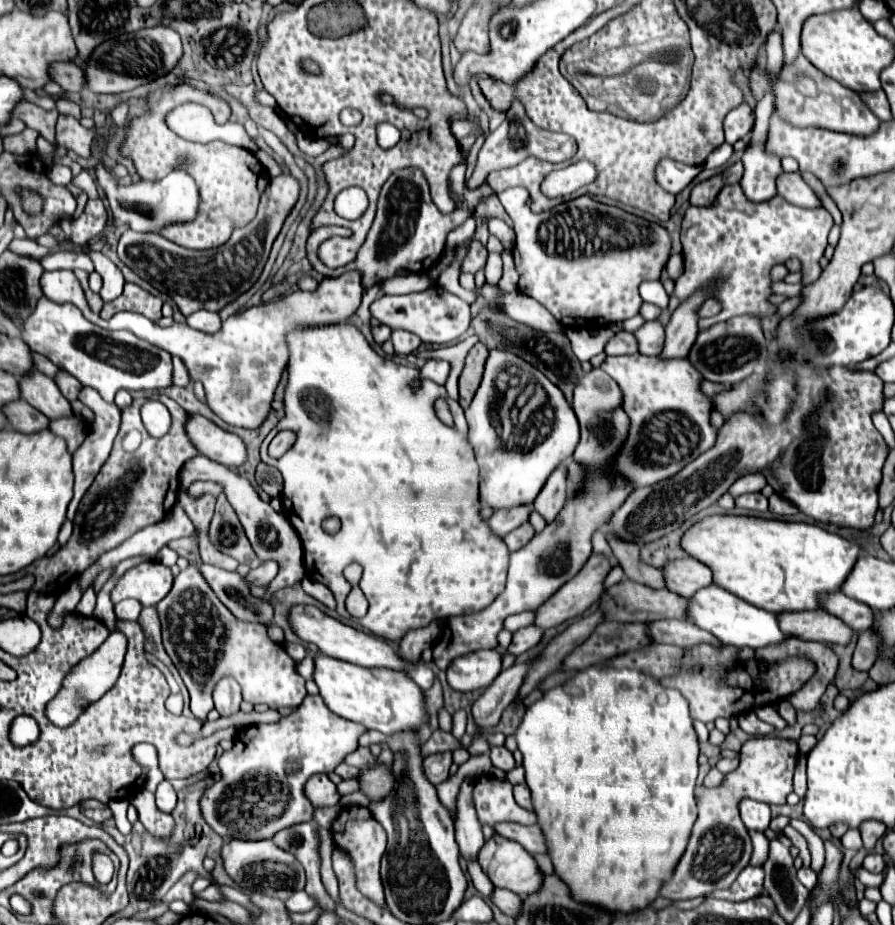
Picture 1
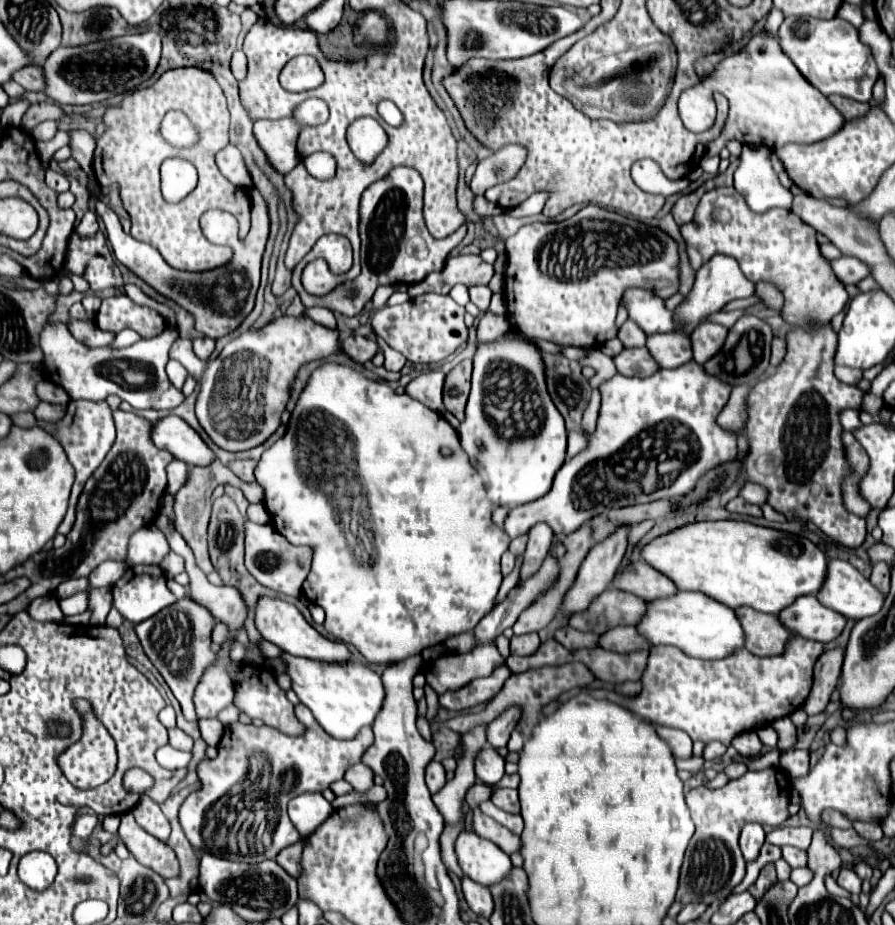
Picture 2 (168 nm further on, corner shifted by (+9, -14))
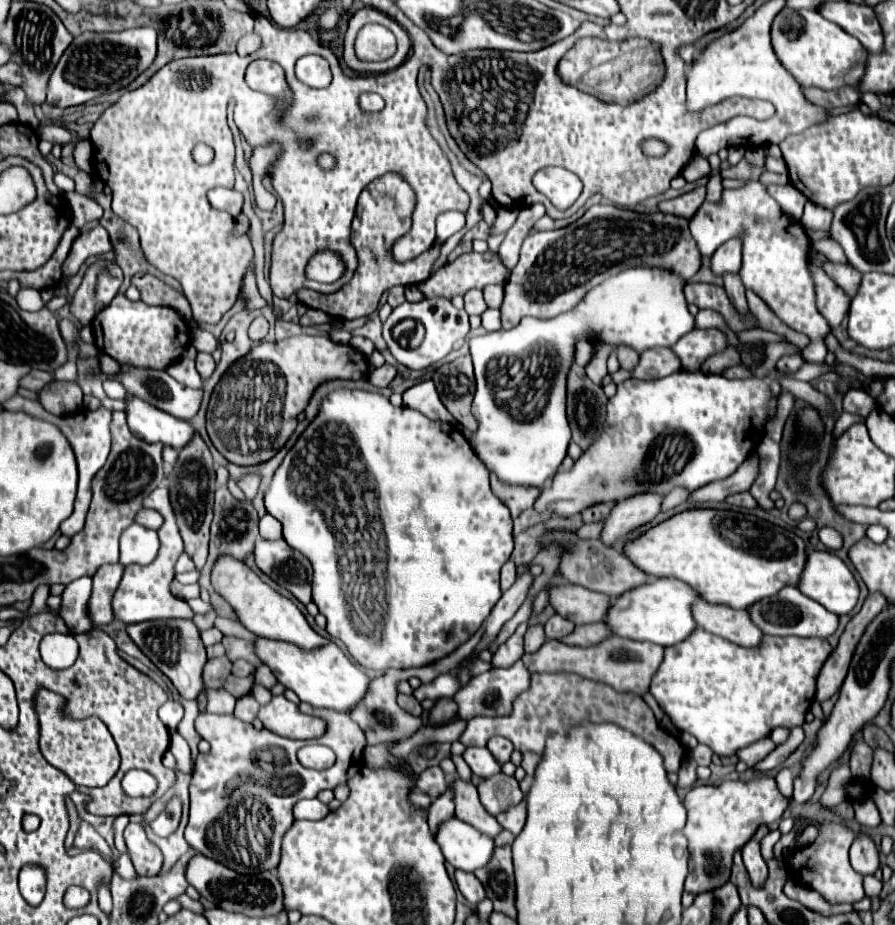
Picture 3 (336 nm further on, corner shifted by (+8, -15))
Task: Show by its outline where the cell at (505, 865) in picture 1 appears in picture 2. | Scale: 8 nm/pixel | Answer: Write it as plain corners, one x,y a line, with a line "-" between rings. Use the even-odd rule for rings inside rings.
463,831
455,843
457,859
463,873
479,885
493,887
501,883
513,869
511,859
495,843
479,839
475,833

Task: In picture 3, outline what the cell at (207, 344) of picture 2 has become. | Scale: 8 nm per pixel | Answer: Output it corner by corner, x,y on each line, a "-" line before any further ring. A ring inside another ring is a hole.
198,352
198,356
196,356
196,370
200,372
202,380
208,380
212,376
214,368
216,368
214,358
210,354
206,354
206,352

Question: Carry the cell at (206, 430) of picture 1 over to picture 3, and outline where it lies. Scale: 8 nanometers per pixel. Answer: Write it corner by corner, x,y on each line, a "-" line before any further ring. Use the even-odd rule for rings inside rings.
132,394
126,396
126,420
136,438
144,442
160,442
176,450
180,450
182,444
188,444
188,440
194,436
194,428
190,424
156,410
156,406

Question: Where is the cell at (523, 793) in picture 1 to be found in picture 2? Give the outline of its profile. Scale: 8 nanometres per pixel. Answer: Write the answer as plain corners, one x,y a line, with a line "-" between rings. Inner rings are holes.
493,789
491,801
507,813
519,813
519,799
515,789

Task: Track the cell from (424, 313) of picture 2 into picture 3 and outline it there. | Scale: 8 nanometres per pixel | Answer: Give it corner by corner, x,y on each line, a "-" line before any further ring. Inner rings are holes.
424,298
420,302
404,302
398,308
394,308
390,318
384,322
384,340
388,344
388,350
400,364
404,364
412,370
424,370
430,364
442,360
452,350
454,342
466,338
468,332
470,332
468,314
464,310
454,308
452,302
446,298
-
404,320
414,320
424,326
426,334
418,346
412,346
412,342
408,342
410,340
408,332
398,332
400,322
404,322

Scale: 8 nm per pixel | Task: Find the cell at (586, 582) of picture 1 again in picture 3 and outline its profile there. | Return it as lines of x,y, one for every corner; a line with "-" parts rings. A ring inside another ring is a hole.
642,492
638,496
630,496
628,500
620,500
606,520
602,542
610,546
616,538
650,522
660,512
662,500
664,496
656,492

